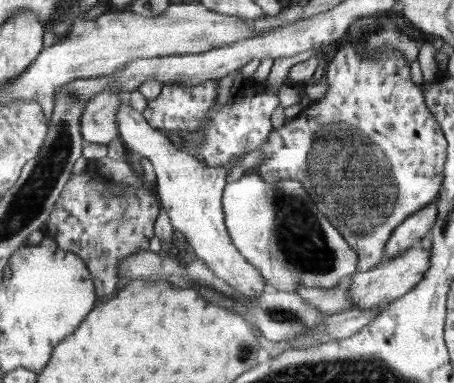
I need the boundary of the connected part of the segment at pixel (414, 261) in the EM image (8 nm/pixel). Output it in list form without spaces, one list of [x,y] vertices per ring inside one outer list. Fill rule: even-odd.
[[[414,245],[406,249],[401,254],[383,258],[377,267],[365,272],[356,270],[351,274],[350,284],[346,291],[351,301],[352,308],[373,308],[393,303],[395,299],[408,293],[417,283],[422,280],[422,276],[427,272],[430,264],[429,252]]]

